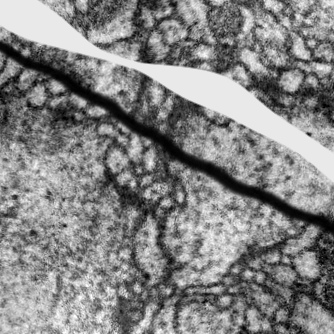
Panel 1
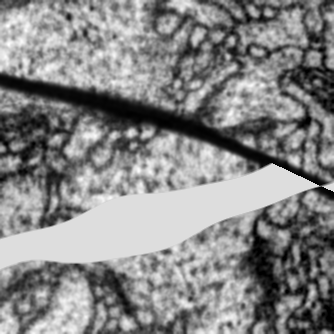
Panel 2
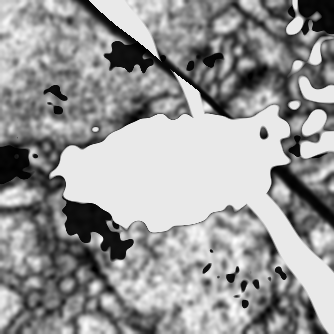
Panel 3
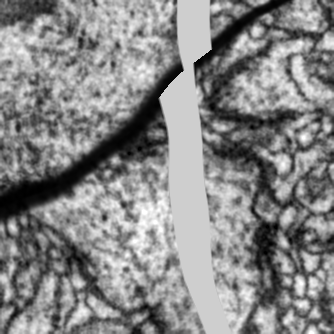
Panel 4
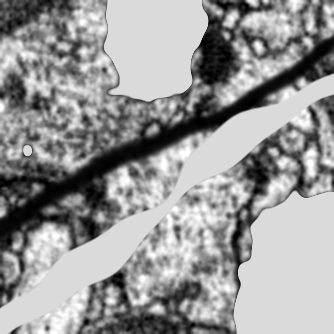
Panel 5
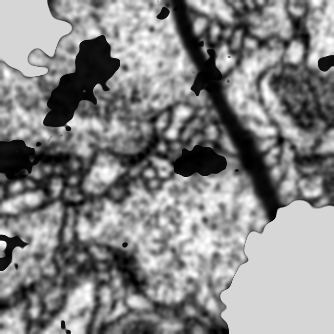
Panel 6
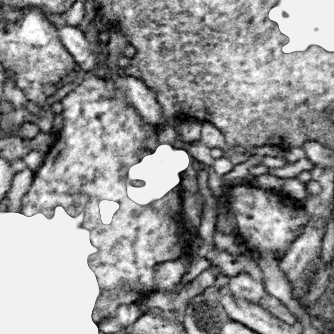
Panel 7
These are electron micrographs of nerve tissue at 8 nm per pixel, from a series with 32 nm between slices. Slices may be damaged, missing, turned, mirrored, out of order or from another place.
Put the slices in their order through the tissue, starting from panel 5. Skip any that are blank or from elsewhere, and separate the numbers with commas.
5, 2, 6, 4, 1, 7, 3

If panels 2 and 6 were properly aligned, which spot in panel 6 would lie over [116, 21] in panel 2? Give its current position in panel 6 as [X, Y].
[147, 10]

